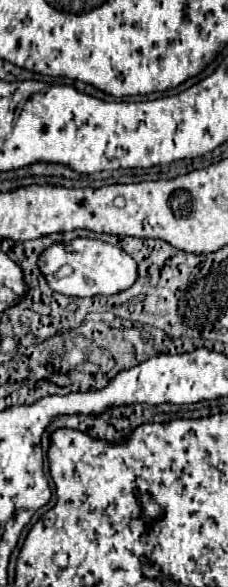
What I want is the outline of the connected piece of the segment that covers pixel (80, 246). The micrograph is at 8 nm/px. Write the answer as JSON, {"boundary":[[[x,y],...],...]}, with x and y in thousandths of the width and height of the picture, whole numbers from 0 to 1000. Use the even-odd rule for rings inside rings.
{"boundary":[[[338,405],[294,416],[224,419],[215,426],[197,426],[197,433],[180,433],[171,453],[180,453],[180,463],[206,474],[215,487],[241,497],[285,501],[285,504],[346,504],[346,508],[496,504],[539,494],[566,494],[610,474],[601,450],[548,426],[531,426],[522,419],[469,416],[452,409],[390,409],[390,405]],[[276,453],[303,453],[311,467],[250,474],[250,463]]]}

